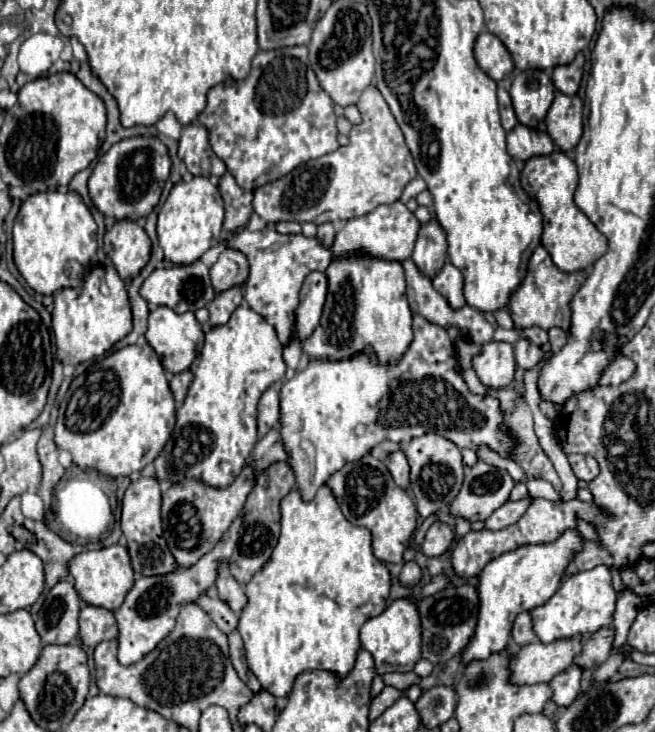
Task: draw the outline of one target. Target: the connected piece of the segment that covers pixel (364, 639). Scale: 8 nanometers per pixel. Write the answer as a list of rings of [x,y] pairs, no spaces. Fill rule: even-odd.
[[[410,600],[392,602],[380,616],[370,618],[362,626],[360,642],[374,658],[376,674],[388,674],[388,672],[406,674],[406,672],[410,672],[414,668],[414,664],[420,660],[420,646],[422,646],[420,620],[416,620],[416,604]]]

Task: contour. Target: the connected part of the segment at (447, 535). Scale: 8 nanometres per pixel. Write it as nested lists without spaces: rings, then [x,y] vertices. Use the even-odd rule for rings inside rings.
[[[434,522],[434,524],[430,526],[430,530],[426,532],[426,538],[424,538],[424,542],[422,542],[420,548],[422,548],[424,556],[436,558],[436,556],[442,556],[442,554],[450,548],[452,540],[454,540],[452,528],[450,528],[448,524]]]

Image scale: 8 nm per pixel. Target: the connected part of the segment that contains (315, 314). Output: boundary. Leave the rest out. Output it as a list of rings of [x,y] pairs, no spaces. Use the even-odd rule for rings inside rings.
[[[312,272],[306,276],[294,318],[294,330],[292,330],[294,340],[304,342],[314,332],[322,316],[326,292],[328,292],[328,276],[324,272]]]

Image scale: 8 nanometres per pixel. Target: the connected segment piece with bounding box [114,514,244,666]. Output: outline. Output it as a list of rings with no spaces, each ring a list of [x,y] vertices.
[[[240,514],[232,522],[228,532],[222,536],[220,544],[216,544],[216,548],[208,552],[208,556],[200,558],[192,568],[178,568],[176,572],[172,572],[172,576],[152,576],[152,578],[138,576],[136,578],[122,606],[114,612],[114,618],[118,622],[118,660],[120,664],[124,666],[134,664],[142,660],[148,652],[152,652],[158,646],[158,642],[164,640],[168,632],[172,632],[180,608],[196,600],[196,596],[204,594],[208,586],[214,584],[218,572],[222,570],[222,566],[226,566],[226,560],[230,558],[238,542],[238,532],[242,528],[242,522],[244,522],[244,514]]]

